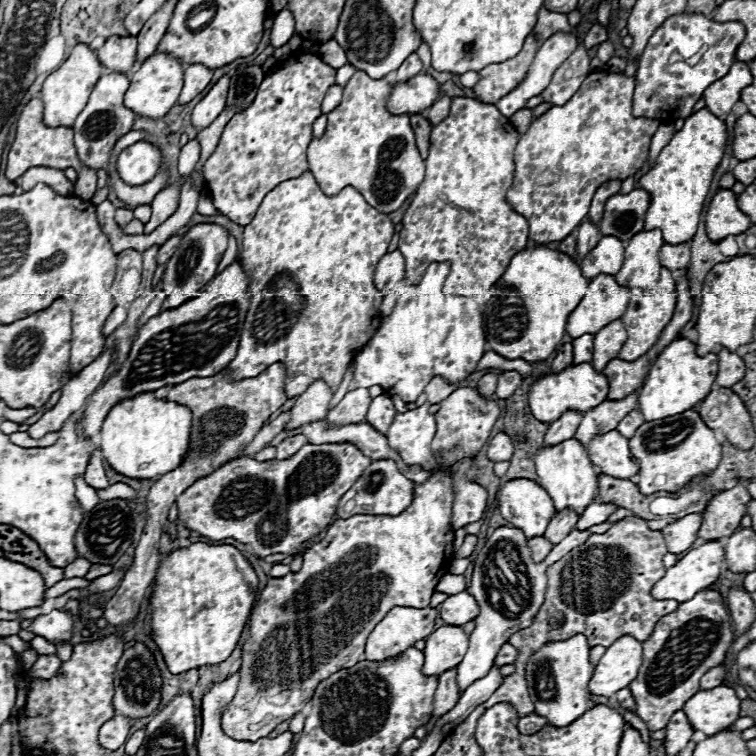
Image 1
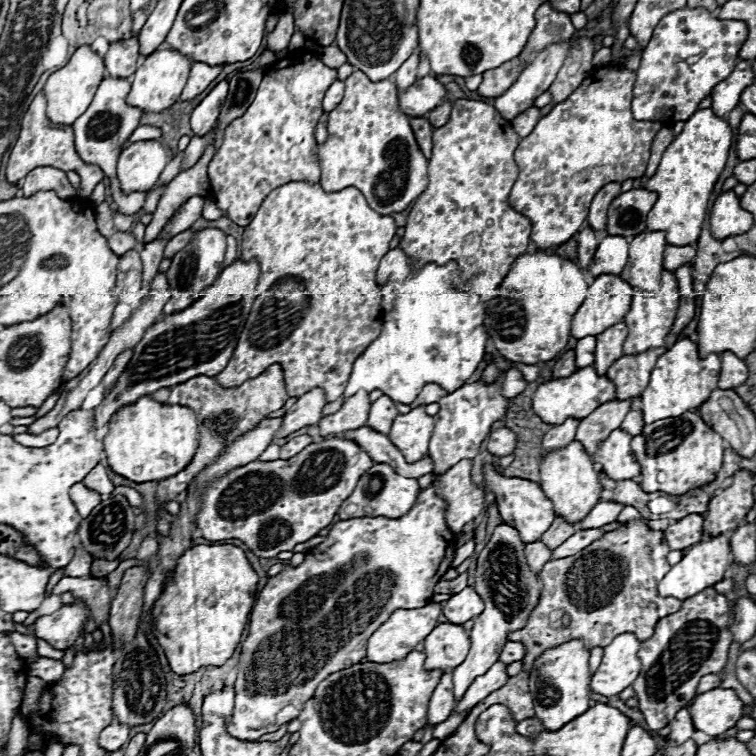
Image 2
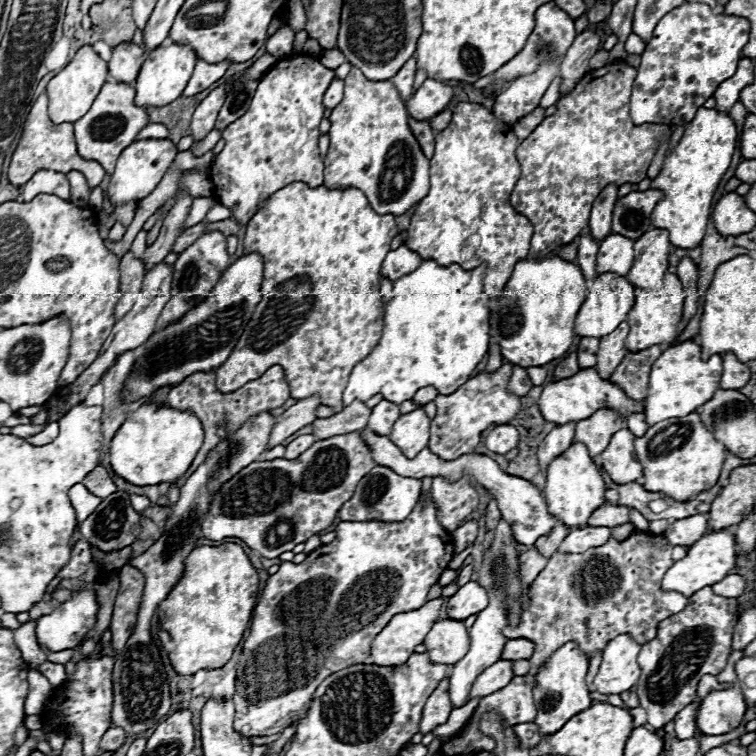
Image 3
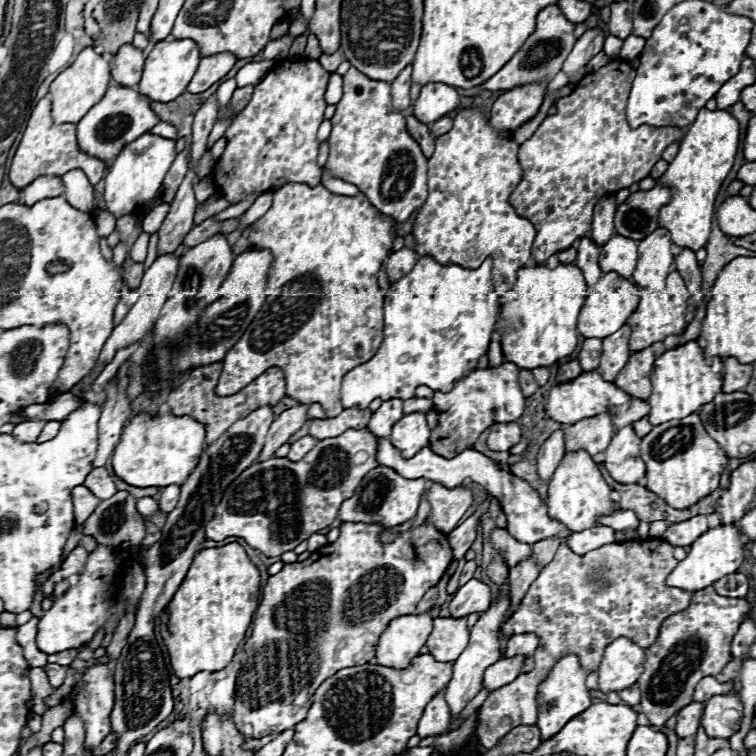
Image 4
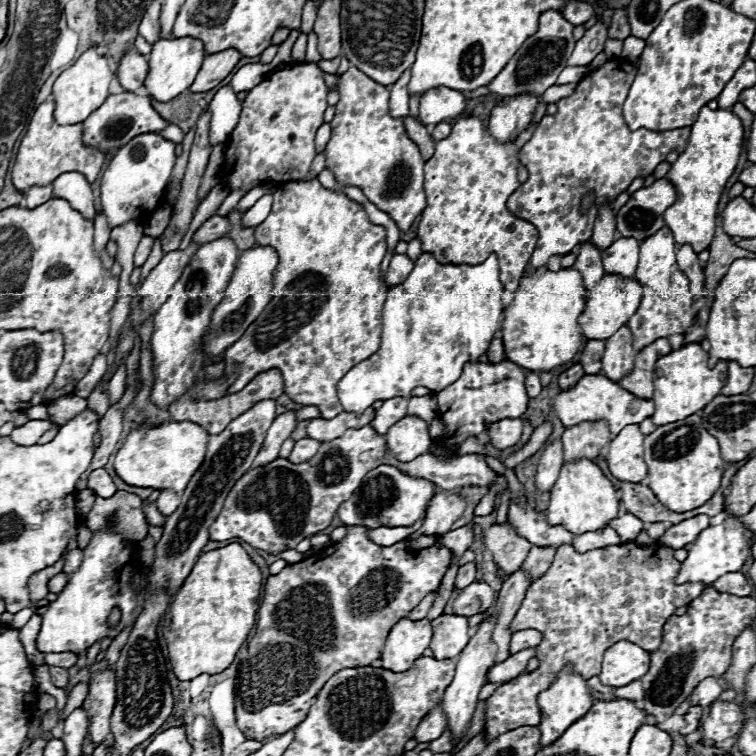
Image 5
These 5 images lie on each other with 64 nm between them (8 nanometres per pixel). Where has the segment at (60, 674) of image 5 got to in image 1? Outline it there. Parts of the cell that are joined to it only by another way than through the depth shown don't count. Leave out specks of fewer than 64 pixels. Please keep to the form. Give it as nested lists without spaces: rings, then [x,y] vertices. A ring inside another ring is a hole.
[[[38,656],[34,666],[30,668],[32,678],[54,678],[60,672],[62,662],[58,656]]]

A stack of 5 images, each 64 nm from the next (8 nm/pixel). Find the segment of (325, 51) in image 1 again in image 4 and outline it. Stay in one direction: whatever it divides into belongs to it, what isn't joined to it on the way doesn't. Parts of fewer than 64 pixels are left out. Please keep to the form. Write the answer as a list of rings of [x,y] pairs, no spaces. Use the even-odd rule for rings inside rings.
[[[340,52],[330,54],[330,56],[322,54],[322,56],[318,58],[318,62],[322,64],[322,68],[324,68],[324,70],[328,70],[328,72],[336,72],[336,68],[340,66],[340,62],[342,62],[342,60],[344,60],[344,56],[342,56]]]

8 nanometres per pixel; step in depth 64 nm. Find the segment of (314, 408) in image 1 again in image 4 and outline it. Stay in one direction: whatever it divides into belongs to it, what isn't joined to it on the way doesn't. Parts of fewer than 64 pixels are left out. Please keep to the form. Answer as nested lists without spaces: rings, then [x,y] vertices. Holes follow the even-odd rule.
[[[300,404],[300,406],[294,406],[290,410],[284,410],[270,426],[268,430],[268,436],[266,436],[266,444],[264,444],[264,450],[260,452],[258,460],[256,462],[264,462],[268,458],[274,458],[274,452],[284,444],[288,442],[288,438],[308,420],[306,418],[306,408],[308,404]]]

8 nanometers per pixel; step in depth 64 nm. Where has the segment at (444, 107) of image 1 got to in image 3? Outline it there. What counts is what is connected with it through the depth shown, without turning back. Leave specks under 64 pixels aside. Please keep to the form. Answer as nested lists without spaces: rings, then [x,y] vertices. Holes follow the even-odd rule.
[[[446,108],[444,112],[440,112],[438,116],[434,116],[434,118],[430,120],[430,126],[432,126],[434,132],[440,132],[440,130],[446,130],[450,122],[452,122],[452,110]]]

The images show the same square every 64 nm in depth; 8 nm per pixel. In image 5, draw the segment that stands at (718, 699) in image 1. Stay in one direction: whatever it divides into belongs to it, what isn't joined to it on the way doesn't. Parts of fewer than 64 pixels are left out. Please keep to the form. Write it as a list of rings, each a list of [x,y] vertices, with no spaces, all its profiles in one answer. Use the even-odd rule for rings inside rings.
[[[716,700],[710,706],[710,714],[702,720],[704,738],[710,742],[724,742],[726,738],[736,736],[742,730],[744,712],[734,702]]]

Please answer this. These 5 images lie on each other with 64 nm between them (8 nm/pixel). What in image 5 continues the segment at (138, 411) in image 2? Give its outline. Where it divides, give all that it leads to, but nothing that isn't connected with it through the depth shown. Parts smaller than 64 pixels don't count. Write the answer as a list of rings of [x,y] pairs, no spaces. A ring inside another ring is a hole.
[[[164,422],[154,428],[136,428],[128,434],[124,446],[116,454],[116,474],[130,486],[172,490],[182,494],[192,480],[192,474],[204,462],[208,432],[194,422]]]

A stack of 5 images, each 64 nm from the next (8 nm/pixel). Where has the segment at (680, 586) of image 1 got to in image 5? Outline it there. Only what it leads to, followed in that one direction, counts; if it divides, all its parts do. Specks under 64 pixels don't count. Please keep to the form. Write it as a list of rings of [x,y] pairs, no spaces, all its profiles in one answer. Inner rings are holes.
[[[728,516],[722,524],[718,526],[708,526],[706,530],[700,532],[700,536],[692,542],[690,550],[688,550],[688,558],[682,562],[680,574],[678,574],[678,582],[704,582],[704,584],[712,584],[714,580],[718,580],[720,576],[728,574],[728,572],[738,572],[746,558],[752,552],[752,532],[740,522],[738,516]]]

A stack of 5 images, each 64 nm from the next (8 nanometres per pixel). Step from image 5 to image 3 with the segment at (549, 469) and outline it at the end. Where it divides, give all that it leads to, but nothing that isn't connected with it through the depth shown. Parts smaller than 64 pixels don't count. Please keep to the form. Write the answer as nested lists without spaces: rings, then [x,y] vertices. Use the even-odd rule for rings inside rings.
[[[568,422],[568,424],[562,424],[558,428],[554,428],[546,438],[544,442],[538,446],[538,462],[540,462],[540,468],[546,472],[546,468],[552,464],[552,460],[556,460],[564,450],[568,450],[568,446],[572,444],[572,438],[574,438],[574,422]]]

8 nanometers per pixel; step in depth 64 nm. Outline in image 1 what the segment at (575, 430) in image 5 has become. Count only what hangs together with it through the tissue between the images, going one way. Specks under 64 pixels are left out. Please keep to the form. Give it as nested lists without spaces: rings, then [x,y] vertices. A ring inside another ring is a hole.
[[[638,392],[626,396],[624,400],[616,400],[616,402],[602,402],[600,406],[596,406],[594,410],[586,412],[578,432],[576,432],[576,440],[580,440],[584,446],[588,446],[588,442],[596,436],[596,434],[606,434],[608,430],[616,430],[616,426],[620,424],[620,420],[636,410],[636,402],[638,402]]]

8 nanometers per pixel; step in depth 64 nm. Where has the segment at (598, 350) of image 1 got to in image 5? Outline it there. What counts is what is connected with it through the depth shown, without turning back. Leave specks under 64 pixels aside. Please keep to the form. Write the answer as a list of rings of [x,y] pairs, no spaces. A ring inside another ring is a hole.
[[[622,326],[614,336],[606,340],[606,350],[602,356],[602,370],[606,378],[618,382],[634,370],[638,350],[632,346],[632,332],[628,326]]]

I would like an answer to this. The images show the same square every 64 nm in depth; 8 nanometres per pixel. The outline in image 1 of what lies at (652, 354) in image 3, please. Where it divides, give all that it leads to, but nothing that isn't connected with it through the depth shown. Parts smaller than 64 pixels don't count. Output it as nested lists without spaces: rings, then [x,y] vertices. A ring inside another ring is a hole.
[[[646,354],[640,356],[636,362],[624,362],[620,358],[608,362],[608,366],[602,372],[610,380],[610,394],[606,400],[622,400],[638,388],[642,388],[650,364],[652,360]]]

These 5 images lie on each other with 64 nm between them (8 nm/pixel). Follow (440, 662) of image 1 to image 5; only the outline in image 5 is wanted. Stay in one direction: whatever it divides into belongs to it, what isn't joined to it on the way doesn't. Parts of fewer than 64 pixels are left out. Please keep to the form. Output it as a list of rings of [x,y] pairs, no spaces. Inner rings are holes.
[[[442,614],[432,620],[434,636],[430,642],[430,650],[438,660],[458,656],[470,640],[468,618],[456,614]]]

